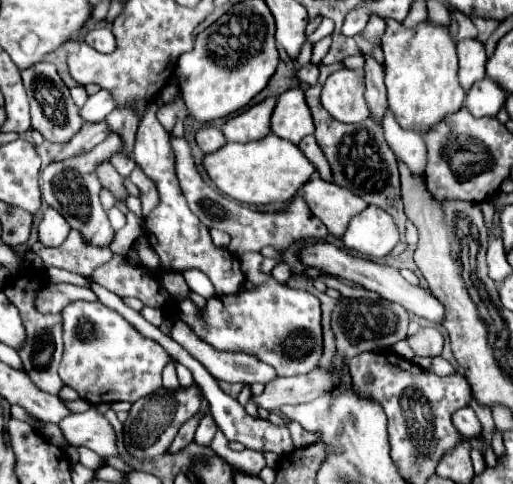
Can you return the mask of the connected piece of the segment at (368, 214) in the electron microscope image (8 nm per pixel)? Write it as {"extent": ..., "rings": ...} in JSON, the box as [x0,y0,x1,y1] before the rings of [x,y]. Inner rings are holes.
{"extent":[342,205,398,259],"rings":[[[370,205],[350,219],[342,243],[354,253],[378,259],[394,249],[398,243],[398,229],[386,211]]]}

